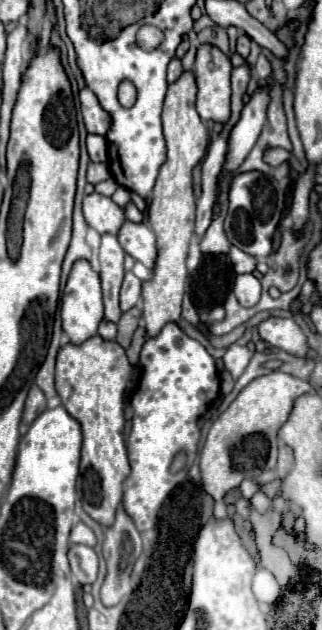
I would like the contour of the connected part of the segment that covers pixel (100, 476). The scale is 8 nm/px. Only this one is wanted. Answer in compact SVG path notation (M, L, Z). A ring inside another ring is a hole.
M92 336L88 342L74 346L66 344L56 360L56 390L64 408L80 422L84 444L80 462L80 492L82 508L102 528L114 522L116 510L122 502L122 484L130 474L128 454L124 444L124 390L132 374L132 366L124 348L118 342L106 342Z

